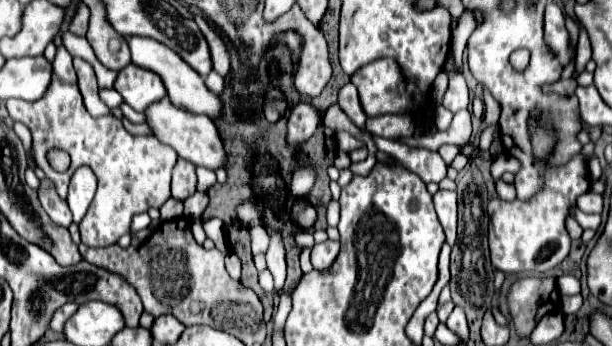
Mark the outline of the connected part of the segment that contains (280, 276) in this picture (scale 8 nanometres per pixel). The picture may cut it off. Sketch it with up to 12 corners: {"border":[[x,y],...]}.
{"border":[[266,225],[270,243],[266,264],[280,292],[286,281],[286,251],[281,231]]}

